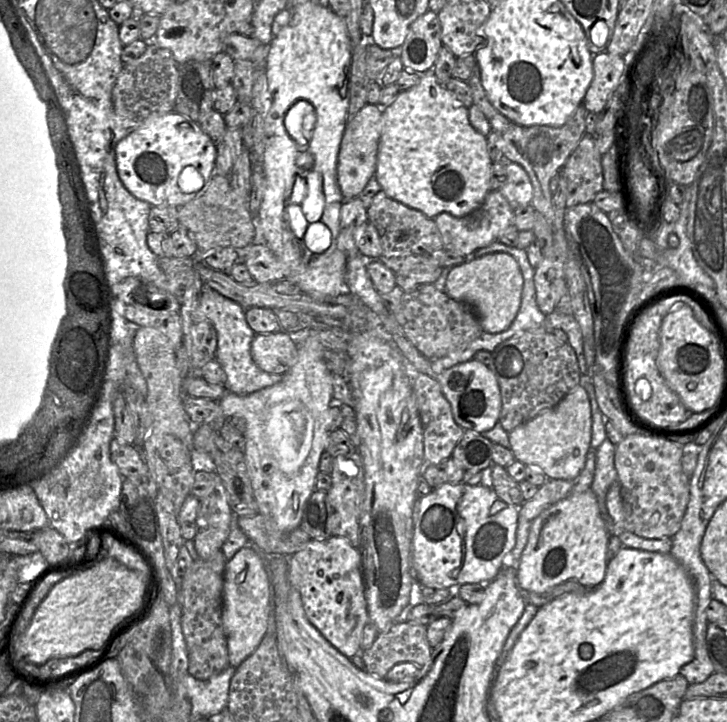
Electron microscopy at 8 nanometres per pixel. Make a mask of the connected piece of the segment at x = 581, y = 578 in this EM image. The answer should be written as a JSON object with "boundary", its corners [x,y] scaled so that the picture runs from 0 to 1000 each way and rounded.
{"boundary":[[[813,677],[769,693],[747,706],[732,723],[726,751],[713,778],[711,810],[717,817],[735,821],[748,821],[777,805],[794,805],[806,814],[823,812],[834,796],[838,745],[838,723],[827,712]]]}

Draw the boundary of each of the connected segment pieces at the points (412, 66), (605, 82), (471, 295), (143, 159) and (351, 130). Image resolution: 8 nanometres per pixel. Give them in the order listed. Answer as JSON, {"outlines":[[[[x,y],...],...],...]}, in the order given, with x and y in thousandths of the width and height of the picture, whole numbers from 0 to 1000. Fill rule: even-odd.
{"outlines":[[[[587,14],[564,35],[557,57],[550,71],[543,73],[543,76],[550,75],[556,96],[571,97],[582,102],[596,96],[608,62],[607,36],[602,21],[597,15]]],[[[834,71],[817,75],[814,94],[814,111],[806,125],[801,145],[810,155],[824,158],[858,105],[861,78],[856,79]]],[[[684,349],[622,368],[612,406],[652,429],[664,460],[688,461],[703,450],[715,427],[718,399],[719,382],[711,361],[700,352]]],[[[239,154],[183,179],[158,204],[161,240],[187,274],[208,285],[249,287],[286,253],[296,234],[298,206],[271,169]]],[[[505,143],[479,165],[464,222],[464,253],[472,277],[494,271],[510,245],[516,245],[524,179],[525,150],[516,144]]]]}

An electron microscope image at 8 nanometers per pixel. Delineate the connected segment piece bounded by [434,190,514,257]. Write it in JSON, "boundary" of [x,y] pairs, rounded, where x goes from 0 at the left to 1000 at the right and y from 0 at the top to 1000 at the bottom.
{"boundary":[[[677,263],[671,266],[662,285],[648,295],[635,301],[626,301],[608,294],[597,302],[597,306],[605,323],[611,346],[640,356],[682,334],[688,321],[706,310],[706,299],[707,289],[688,263]]]}

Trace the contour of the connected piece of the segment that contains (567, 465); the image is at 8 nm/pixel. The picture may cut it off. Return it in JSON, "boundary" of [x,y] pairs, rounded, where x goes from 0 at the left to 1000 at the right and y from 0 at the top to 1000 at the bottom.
{"boundary":[[[792,533],[768,560],[747,568],[735,579],[715,587],[699,600],[702,622],[708,636],[724,645],[744,652],[751,662],[787,665],[796,658],[805,644],[806,630],[813,622],[814,575],[807,543]]]}

